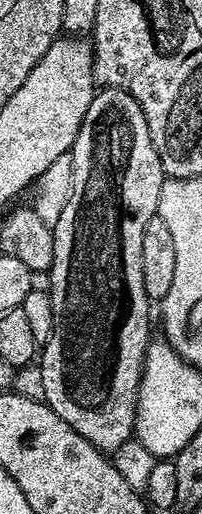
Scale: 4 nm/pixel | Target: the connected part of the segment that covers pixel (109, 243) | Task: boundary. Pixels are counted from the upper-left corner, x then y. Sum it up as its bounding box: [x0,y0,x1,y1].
[39,87,167,454]

